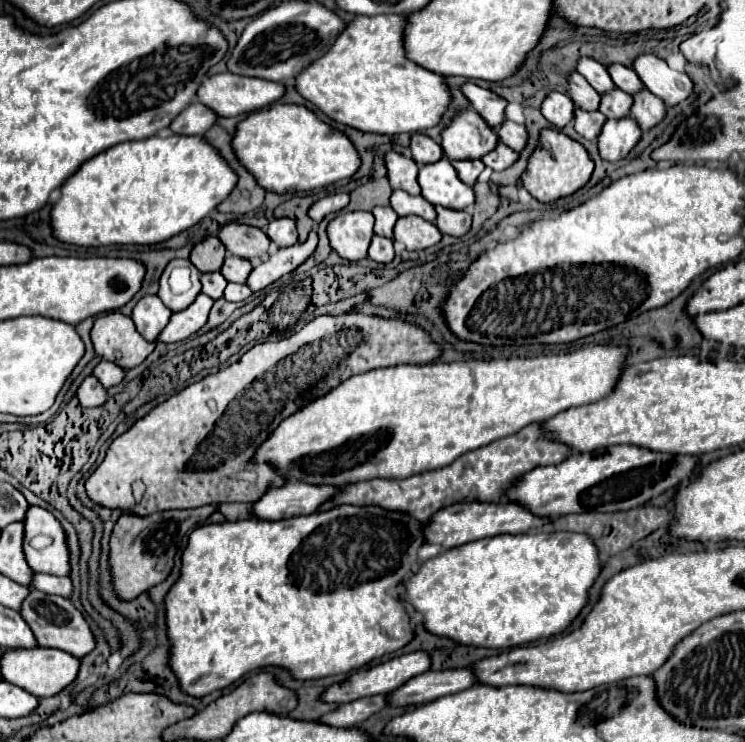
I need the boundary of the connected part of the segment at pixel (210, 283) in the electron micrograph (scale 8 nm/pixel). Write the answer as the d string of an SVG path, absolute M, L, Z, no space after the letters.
M219 271L201 275L201 283L203 283L203 293L209 295L211 299L221 299L223 291L227 287L227 281L223 279L223 275Z

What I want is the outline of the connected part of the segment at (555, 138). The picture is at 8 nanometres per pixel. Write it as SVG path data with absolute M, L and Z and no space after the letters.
M545 129L545 131L541 131L537 149L529 157L529 165L527 165L525 173L521 175L521 181L523 181L523 187L537 201L551 203L551 201L557 201L557 199L567 197L567 195L575 193L577 189L581 189L591 179L593 167L595 167L595 163L591 161L591 157L587 155L587 151L581 143L569 139L567 135L563 135L557 129Z

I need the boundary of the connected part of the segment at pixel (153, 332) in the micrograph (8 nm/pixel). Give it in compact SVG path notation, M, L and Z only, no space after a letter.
M145 295L133 309L131 319L135 321L139 333L147 341L157 341L159 333L165 329L165 325L171 319L171 311L159 301L157 295Z

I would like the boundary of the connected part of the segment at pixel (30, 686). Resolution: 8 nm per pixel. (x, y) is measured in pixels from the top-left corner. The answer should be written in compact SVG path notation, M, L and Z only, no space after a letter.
M5 649L5 655L1 659L1 673L3 679L7 679L9 683L29 691L39 699L45 699L61 693L67 685L71 685L79 675L79 665L79 659L71 657L61 649Z

